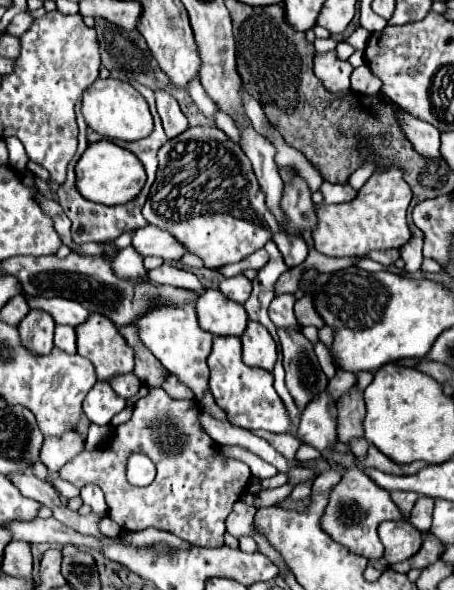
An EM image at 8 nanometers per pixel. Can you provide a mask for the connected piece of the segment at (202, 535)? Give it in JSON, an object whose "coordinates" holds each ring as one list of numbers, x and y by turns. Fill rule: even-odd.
{"coordinates":[[151,388,151,392,145,398,139,398,137,404,133,406,133,418,121,424,119,428,115,428,109,446,95,452,83,450,67,466,59,470,59,476,75,484,77,488,85,486,87,482,97,482,105,492,109,518,121,524,123,530,139,532,153,526,159,530,167,530,194,546,217,548,224,545,225,520,233,510,233,504,243,496,247,488,247,480,251,478,251,470,243,462,229,460,217,454,217,444,205,434,205,430,199,424,199,406,195,400,173,400,161,388],[133,452,143,452,155,462,157,476,151,486,139,488,127,482,125,462,127,456]]}

